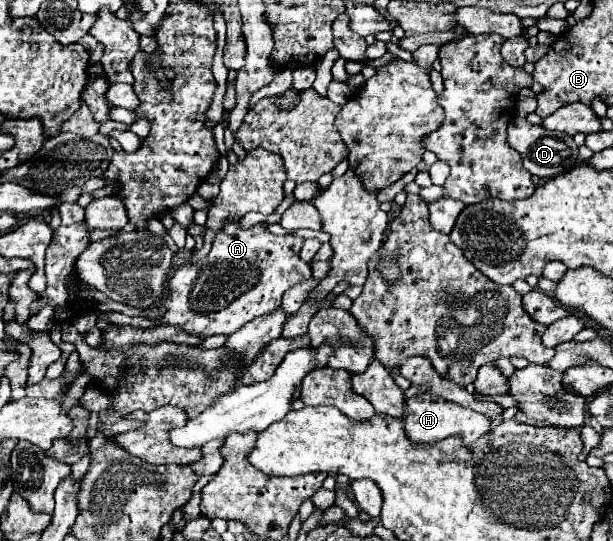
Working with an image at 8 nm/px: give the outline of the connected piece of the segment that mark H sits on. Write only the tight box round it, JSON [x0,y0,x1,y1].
[404,396,492,445]

